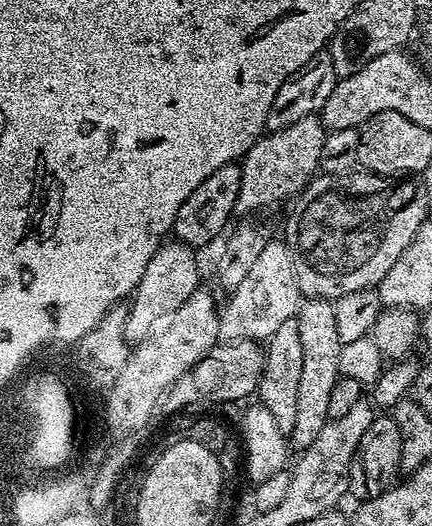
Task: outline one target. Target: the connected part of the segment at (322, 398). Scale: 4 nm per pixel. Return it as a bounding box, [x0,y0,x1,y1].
[287,297,341,451]

